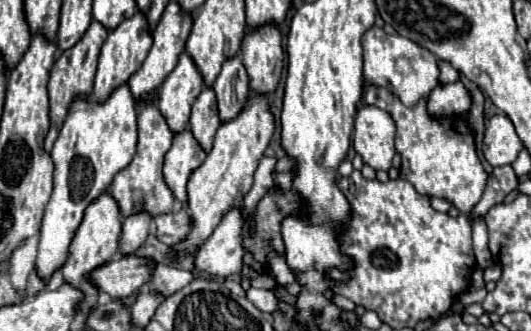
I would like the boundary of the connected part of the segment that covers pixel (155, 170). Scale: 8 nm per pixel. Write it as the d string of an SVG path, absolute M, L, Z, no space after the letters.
M145 99L137 101L137 125L139 125L139 141L137 141L137 151L131 159L131 163L121 169L113 183L111 183L111 195L117 199L121 213L127 217L129 213L137 213L137 209L149 209L151 215L157 213L167 213L173 209L175 197L173 191L167 187L163 179L163 157L171 147L173 133L161 115L157 107L157 99Z

